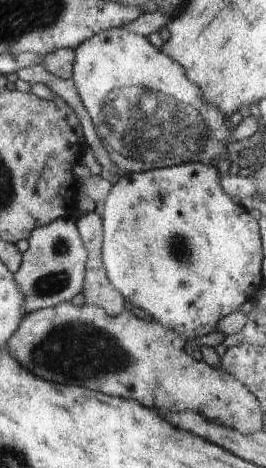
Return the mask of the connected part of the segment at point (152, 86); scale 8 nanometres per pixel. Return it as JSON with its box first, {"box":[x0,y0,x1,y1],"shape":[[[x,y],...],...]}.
{"box":[72,27,235,173],"shape":[[[114,27],[109,30],[99,32],[90,37],[90,40],[82,42],[78,48],[74,49],[74,64],[72,64],[72,78],[76,86],[76,90],[82,100],[84,108],[88,111],[90,118],[94,124],[96,134],[102,141],[103,146],[106,148],[106,154],[110,156],[110,162],[114,162],[117,167],[118,173],[139,173],[150,169],[159,169],[162,167],[176,166],[184,163],[191,163],[192,161],[200,161],[201,163],[210,163],[212,160],[222,160],[226,157],[228,148],[227,136],[232,134],[235,126],[235,120],[229,117],[222,116],[214,106],[208,106],[200,100],[200,90],[184,76],[182,66],[172,60],[170,56],[162,54],[162,50],[154,47],[148,38],[132,34],[124,27]]]}

